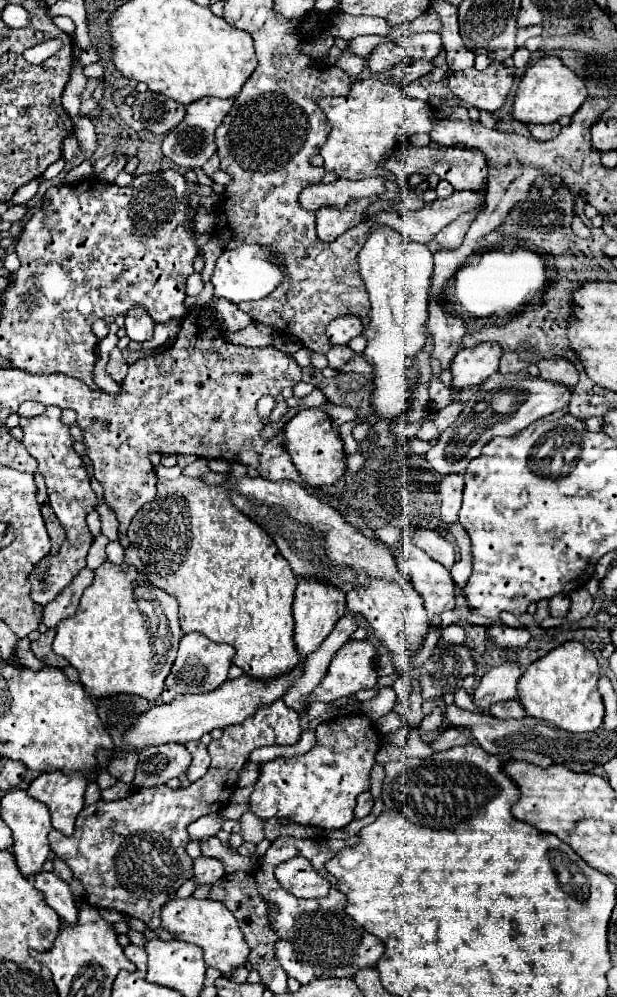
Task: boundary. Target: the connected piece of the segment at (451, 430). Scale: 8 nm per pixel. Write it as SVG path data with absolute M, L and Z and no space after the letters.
M493 374L477 392L465 402L463 412L457 420L439 436L437 444L423 456L431 468L439 474L463 474L469 460L481 454L481 448L495 436L513 436L517 430L529 426L531 422L565 410L571 402L571 388L559 382L549 382L543 378L521 378L521 374Z

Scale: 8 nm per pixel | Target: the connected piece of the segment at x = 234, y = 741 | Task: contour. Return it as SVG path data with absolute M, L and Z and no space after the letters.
M277 700L271 706L259 708L249 720L243 720L241 724L235 724L235 726L227 726L223 730L221 740L213 740L207 746L209 756L211 756L211 766L203 778L199 778L191 786L179 788L179 790L171 790L169 786L137 788L133 794L129 794L123 800L115 800L115 802L99 800L97 804L85 806L81 810L81 814L77 816L75 832L71 836L65 836L65 834L57 832L55 828L49 832L49 844L51 844L53 854L59 856L61 860L65 860L69 864L69 868L73 870L73 874L83 882L85 900L89 904L93 904L97 908L113 908L121 914L139 918L139 920L147 922L149 930L157 932L157 936L161 940L171 940L173 934L161 926L159 910L161 910L161 904L165 904L165 900L171 900L175 896L177 888L187 878L193 876L193 860L185 852L187 842L189 842L187 826L205 814L217 812L221 808L221 792L223 792L223 806L227 804L229 794L237 786L239 770L247 762L251 750L255 750L259 746L267 746L267 744L283 744L283 746L297 744L299 734L301 734L299 722L301 722L301 716L293 708L283 704L283 700Z

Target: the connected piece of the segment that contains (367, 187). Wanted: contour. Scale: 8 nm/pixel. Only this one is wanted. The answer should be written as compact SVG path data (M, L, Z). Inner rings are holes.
M385 176L365 178L365 180L335 180L331 184L315 184L301 192L299 200L305 208L317 212L319 208L345 208L353 198L377 198L385 192Z

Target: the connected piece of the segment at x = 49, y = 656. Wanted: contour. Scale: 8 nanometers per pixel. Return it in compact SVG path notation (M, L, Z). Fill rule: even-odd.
M49 628L45 634L41 634L39 640L31 642L31 650L33 654L45 662L47 666L53 666L53 668L65 668L69 666L69 662L61 656L57 656L53 650L51 650L51 644L53 644L53 638L55 638L55 628Z

